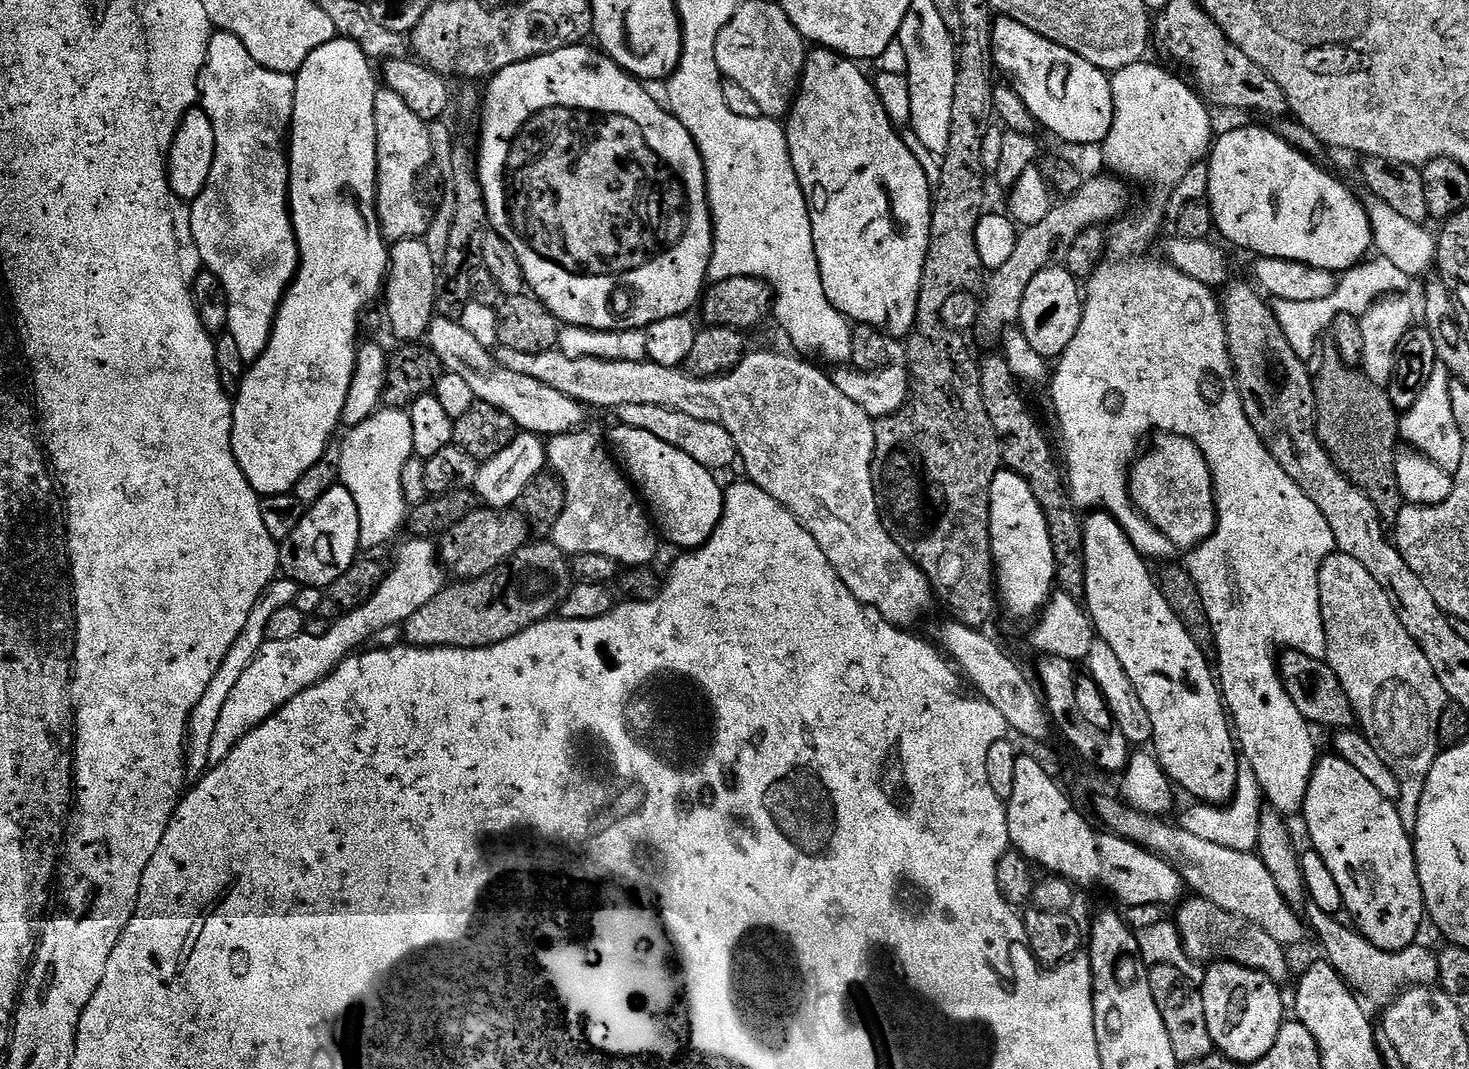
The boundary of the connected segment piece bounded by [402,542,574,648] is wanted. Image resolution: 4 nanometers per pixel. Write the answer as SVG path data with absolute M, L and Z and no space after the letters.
M529 542L516 551L502 566L490 570L484 576L464 578L460 584L449 583L437 596L430 598L420 612L416 612L402 625L409 645L423 648L489 648L492 644L506 642L522 634L530 626L555 617L563 609L565 598L574 587L572 568L568 565L569 553L563 552L551 542L535 544Z

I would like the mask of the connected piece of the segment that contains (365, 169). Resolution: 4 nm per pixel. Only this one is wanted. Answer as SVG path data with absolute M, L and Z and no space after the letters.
M337 38L326 42L318 50L314 50L314 54L310 54L310 58L306 58L306 62L300 68L299 72L295 73L294 79L296 82L296 114L292 118L292 126L290 129L290 211L293 215L293 227L296 230L296 240L300 243L300 259L301 266L300 271L296 273L295 280L292 281L291 288L288 289L284 303L281 304L280 310L276 316L276 322L272 329L272 339L268 342L268 349L259 356L258 359L251 365L252 368L244 376L244 381L240 384L240 393L234 396L234 411L232 414L232 449L236 455L236 461L240 463L240 468L244 472L244 477L252 483L252 488L256 492L259 492L261 497L271 498L281 494L288 494L293 491L299 485L300 480L304 475L311 473L313 469L317 467L324 459L324 451L328 448L328 439L336 432L336 427L341 427L342 421L341 416L343 414L343 408L346 406L346 398L350 394L351 380L355 376L355 368L357 364L357 353L358 343L356 344L356 335L360 332L360 312L364 312L368 308L368 303L375 298L376 295L381 295L382 289L386 284L386 277L390 267L390 248L386 243L386 237L380 229L380 215L377 212L376 204L376 184L377 184L377 161L376 161L376 94L378 91L378 76L372 73L373 61L369 59L369 56L365 52L365 49L355 44L352 40L343 40L343 38Z

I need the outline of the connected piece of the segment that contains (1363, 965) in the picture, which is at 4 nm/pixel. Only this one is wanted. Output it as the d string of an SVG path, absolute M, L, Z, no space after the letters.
M1319 910L1313 911L1312 922L1316 932L1320 935L1323 946L1326 948L1329 963L1337 969L1344 978L1346 985L1359 995L1366 994L1372 1000L1380 1000L1382 1004L1393 1001L1392 994L1398 989L1409 986L1431 987L1441 977L1441 961L1423 943L1417 942L1400 952L1386 952L1370 943L1367 937L1355 929L1339 924L1335 915Z

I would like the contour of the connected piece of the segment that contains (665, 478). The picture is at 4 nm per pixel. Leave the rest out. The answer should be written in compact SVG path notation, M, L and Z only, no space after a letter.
M621 426L613 430L612 436L610 432L610 440L624 451L629 464L627 467L633 473L636 471L656 491L656 500L668 523L669 538L678 547L684 548L680 550L704 547L725 517L726 492L723 487L720 489L719 482L712 477L715 476L713 469L700 464L691 453L677 448L665 437L645 428Z

